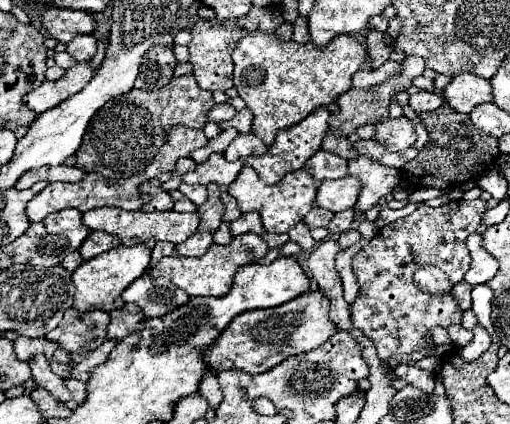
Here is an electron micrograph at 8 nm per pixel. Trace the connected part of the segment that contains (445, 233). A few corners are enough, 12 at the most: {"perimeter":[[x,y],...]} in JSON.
{"perimeter":[[485,201],[421,203],[353,255],[355,327],[381,359],[461,323],[453,297],[413,283],[459,283]]}

